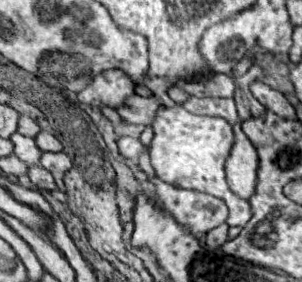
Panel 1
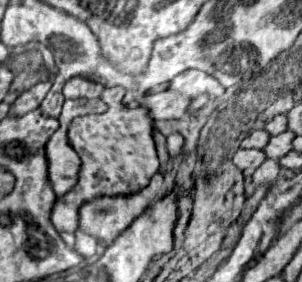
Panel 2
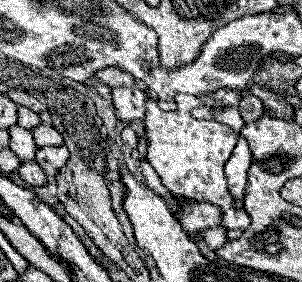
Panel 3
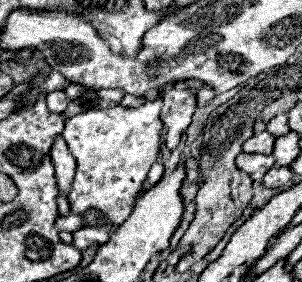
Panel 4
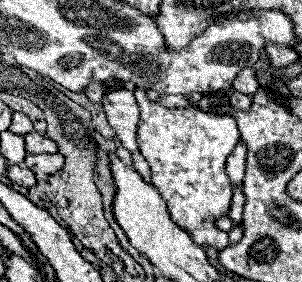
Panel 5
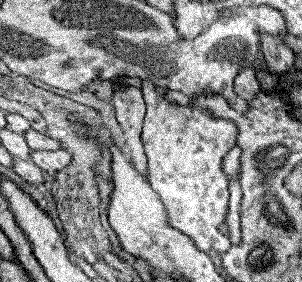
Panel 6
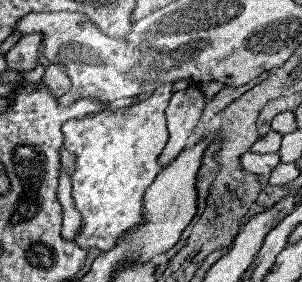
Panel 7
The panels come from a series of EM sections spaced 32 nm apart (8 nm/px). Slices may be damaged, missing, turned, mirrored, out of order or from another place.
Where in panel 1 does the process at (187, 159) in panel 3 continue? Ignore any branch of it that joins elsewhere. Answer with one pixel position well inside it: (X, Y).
(190, 148)

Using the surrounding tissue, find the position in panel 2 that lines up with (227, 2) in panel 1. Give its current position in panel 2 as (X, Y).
(68, 0)

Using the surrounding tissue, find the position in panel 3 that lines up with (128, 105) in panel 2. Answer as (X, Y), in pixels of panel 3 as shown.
(169, 107)

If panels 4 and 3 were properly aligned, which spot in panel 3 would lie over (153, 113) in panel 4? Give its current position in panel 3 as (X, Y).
(149, 112)

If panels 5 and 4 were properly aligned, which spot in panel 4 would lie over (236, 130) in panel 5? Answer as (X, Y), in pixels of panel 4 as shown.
(65, 130)

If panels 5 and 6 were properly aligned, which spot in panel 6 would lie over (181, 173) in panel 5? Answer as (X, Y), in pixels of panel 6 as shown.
(180, 177)

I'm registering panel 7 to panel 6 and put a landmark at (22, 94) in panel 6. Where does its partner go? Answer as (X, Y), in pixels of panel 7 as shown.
(271, 91)

